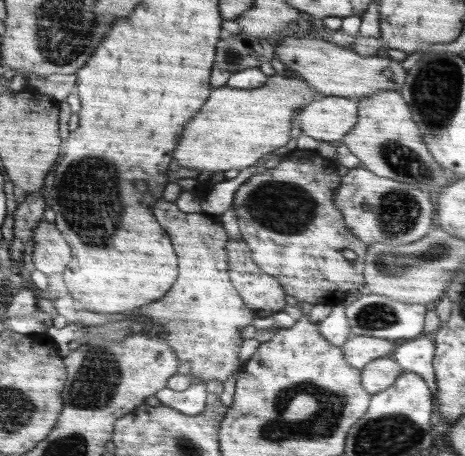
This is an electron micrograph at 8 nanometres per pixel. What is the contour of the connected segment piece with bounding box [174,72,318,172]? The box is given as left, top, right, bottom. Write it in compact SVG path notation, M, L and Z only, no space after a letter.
M274 74L263 87L240 90L240 88L216 88L208 98L208 104L200 108L200 114L188 122L184 136L176 148L174 160L182 168L194 170L240 170L252 166L260 156L286 145L290 132L290 118L296 106L300 111L312 103L318 94L297 75Z

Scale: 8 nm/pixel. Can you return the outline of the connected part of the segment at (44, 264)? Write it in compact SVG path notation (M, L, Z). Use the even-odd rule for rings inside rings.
M45 221L35 229L34 252L32 262L34 268L43 272L47 277L58 274L70 262L70 246L64 242L64 237L53 223Z

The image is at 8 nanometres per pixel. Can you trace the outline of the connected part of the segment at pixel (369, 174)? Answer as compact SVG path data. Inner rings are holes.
M360 164L351 168L340 181L340 186L335 191L334 204L343 215L348 233L367 246L372 244L402 246L418 242L430 232L432 202L428 196L416 185L376 176L371 169Z

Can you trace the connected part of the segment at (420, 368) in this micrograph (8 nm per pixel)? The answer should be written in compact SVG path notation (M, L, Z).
M423 335L399 342L392 354L404 371L416 372L423 376L433 395L436 394L436 377L432 362L434 349L436 348L432 337Z

